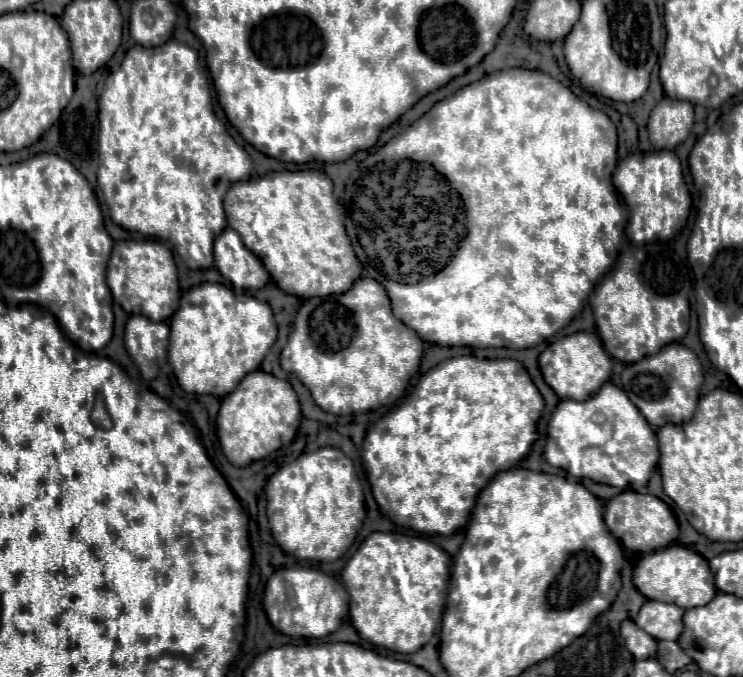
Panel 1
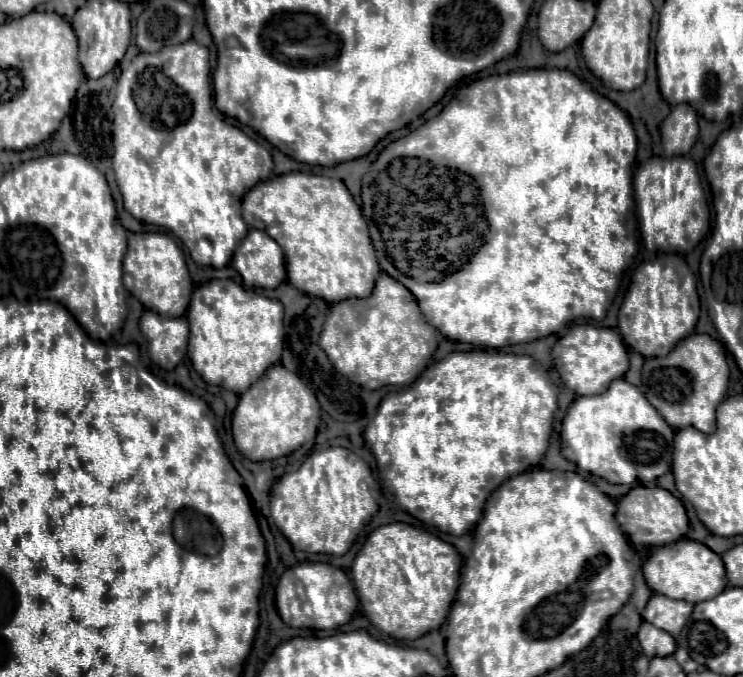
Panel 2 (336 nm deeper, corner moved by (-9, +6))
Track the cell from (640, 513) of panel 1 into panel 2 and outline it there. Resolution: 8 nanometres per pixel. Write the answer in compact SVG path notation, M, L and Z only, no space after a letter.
M635 486L629 490L619 502L617 502L617 514L615 514L621 530L629 536L633 544L645 544L645 546L663 546L673 544L689 530L687 512L679 498L675 498L671 492L653 486Z

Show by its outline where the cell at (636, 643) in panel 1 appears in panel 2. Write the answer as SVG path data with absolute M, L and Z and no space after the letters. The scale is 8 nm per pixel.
M643 622L641 624L641 628L637 632L637 638L639 638L639 644L641 644L643 652L649 658L669 656L669 654L675 652L675 640L673 640L673 636L669 636L667 632L655 628L649 622Z

